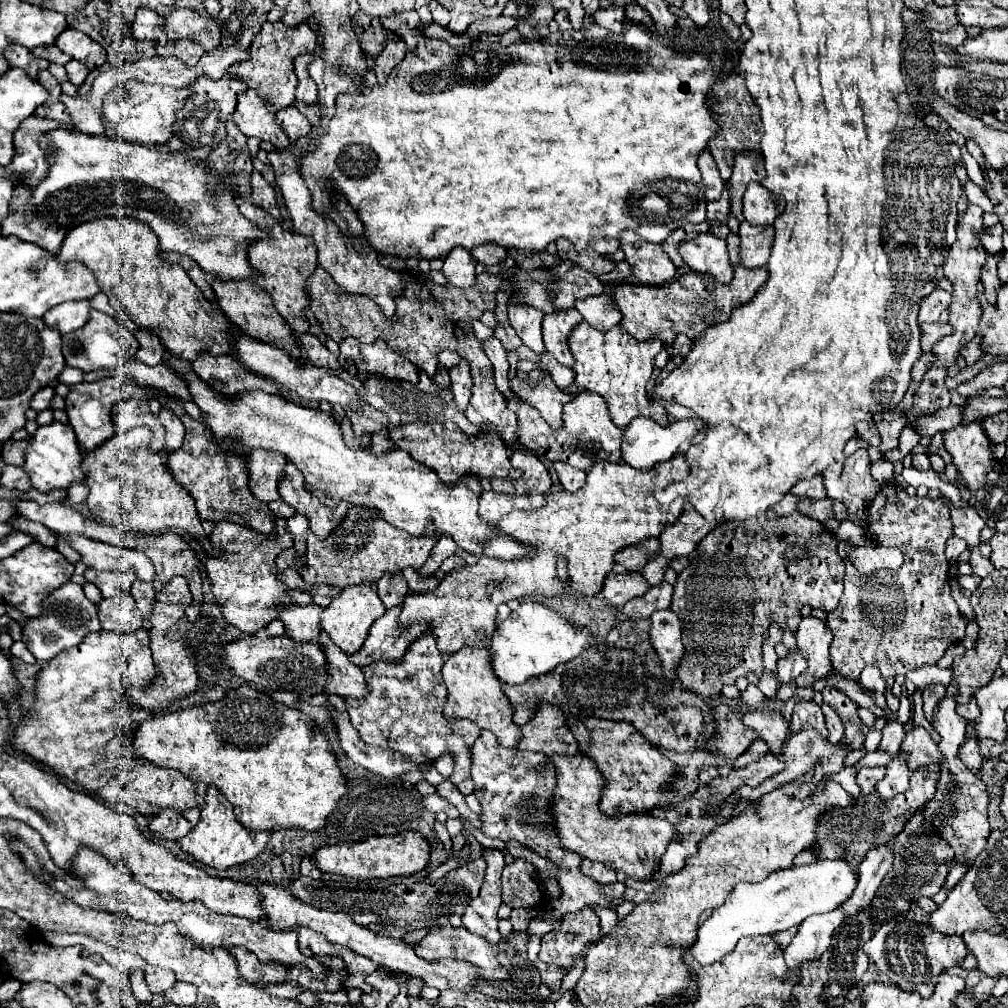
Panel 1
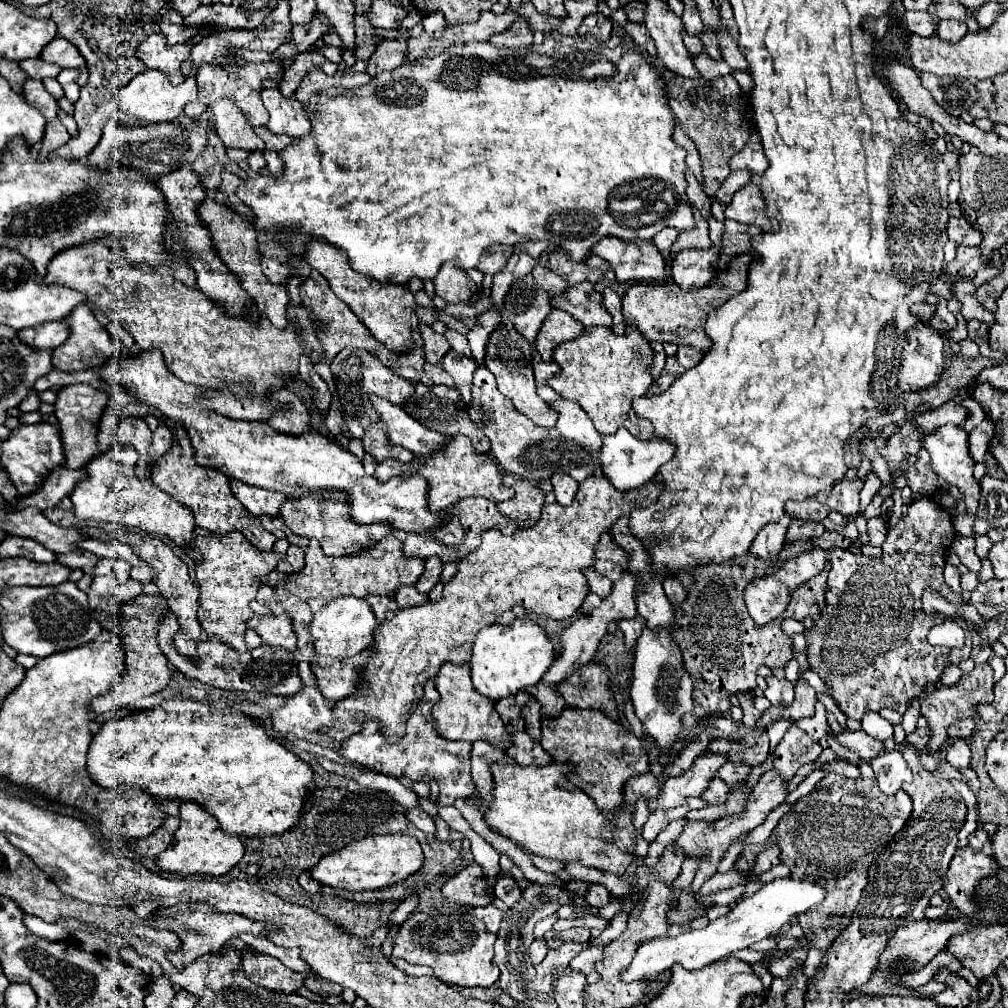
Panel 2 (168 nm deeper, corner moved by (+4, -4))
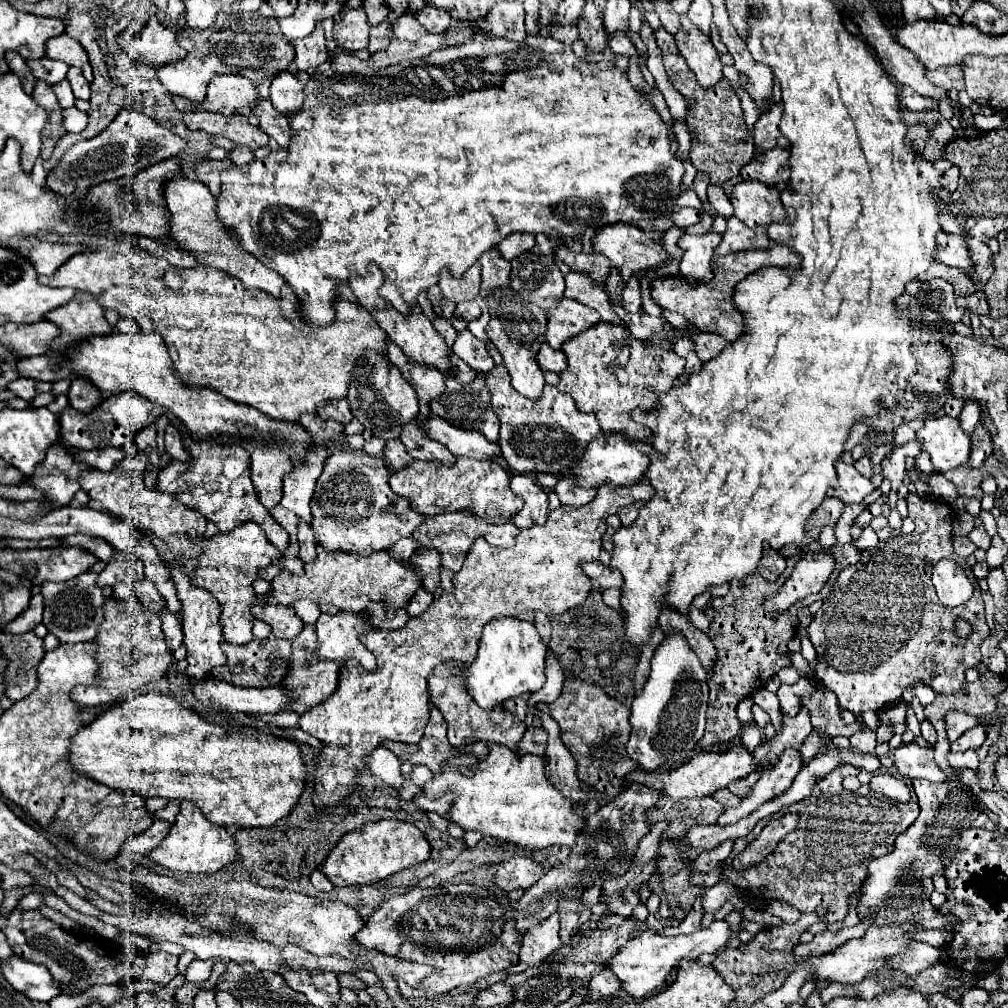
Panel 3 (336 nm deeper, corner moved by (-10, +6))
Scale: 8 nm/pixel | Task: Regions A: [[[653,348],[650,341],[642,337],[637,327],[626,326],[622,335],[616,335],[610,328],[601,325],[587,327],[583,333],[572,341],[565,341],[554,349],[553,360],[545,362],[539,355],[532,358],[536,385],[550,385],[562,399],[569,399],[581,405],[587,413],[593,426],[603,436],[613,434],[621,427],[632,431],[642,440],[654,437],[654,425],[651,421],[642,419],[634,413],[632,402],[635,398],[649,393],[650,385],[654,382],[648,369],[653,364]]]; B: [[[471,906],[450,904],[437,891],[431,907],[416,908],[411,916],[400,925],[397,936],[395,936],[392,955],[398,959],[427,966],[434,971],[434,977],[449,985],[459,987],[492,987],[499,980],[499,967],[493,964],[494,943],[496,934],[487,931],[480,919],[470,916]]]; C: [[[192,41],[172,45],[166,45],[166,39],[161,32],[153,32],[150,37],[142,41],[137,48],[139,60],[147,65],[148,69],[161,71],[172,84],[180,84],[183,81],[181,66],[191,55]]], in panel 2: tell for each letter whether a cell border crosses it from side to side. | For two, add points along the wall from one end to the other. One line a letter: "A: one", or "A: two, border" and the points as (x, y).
A: two, border (554, 359), (554, 362), (559, 367), (559, 373), (553, 376), (548, 381), (548, 384)
B: one
C: one

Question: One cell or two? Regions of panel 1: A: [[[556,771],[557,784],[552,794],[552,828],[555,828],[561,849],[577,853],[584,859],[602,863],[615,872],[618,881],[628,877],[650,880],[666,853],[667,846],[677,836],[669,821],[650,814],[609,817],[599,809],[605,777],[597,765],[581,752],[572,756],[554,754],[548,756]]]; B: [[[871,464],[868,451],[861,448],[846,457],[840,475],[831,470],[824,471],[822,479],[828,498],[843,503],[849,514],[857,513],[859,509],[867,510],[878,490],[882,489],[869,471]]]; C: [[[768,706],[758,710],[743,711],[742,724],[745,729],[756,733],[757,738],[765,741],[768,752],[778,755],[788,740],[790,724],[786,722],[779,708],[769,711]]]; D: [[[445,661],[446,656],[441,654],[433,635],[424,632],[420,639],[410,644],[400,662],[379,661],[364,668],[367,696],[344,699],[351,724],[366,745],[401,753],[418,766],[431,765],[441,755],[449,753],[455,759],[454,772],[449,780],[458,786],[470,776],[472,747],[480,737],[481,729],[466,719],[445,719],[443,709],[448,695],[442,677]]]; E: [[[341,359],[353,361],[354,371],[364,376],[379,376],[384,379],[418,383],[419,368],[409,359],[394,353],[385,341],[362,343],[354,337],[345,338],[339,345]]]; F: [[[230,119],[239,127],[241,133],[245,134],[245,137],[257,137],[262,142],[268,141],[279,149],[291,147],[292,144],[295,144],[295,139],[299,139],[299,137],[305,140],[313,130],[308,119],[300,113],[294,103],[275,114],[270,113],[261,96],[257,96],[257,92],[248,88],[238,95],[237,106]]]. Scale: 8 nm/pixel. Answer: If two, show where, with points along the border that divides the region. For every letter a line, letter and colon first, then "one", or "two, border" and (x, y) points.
A: one
B: one
C: one
D: one
E: one
F: two, border (274, 114), (276, 123), (292, 143)

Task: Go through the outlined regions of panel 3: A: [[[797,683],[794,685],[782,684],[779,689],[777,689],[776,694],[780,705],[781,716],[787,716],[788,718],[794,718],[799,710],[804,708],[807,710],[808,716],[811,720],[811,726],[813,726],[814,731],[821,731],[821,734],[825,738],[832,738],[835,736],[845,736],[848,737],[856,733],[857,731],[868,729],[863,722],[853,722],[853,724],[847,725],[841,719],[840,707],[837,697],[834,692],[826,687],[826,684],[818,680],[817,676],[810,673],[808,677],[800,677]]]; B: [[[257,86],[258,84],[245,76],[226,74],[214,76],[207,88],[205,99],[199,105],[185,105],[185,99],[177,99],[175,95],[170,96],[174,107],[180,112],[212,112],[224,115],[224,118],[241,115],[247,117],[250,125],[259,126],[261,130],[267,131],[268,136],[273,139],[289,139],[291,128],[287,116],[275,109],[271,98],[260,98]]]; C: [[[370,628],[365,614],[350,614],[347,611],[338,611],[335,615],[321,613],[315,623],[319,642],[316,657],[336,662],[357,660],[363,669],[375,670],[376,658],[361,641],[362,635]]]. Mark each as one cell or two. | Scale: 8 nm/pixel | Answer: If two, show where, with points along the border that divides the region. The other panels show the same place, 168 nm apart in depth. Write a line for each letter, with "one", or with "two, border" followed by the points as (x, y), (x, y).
A: two, border (807, 677), (811, 690), (799, 698), (801, 708)
B: two, border (259, 97), (251, 107), (251, 112), (258, 125)
C: one

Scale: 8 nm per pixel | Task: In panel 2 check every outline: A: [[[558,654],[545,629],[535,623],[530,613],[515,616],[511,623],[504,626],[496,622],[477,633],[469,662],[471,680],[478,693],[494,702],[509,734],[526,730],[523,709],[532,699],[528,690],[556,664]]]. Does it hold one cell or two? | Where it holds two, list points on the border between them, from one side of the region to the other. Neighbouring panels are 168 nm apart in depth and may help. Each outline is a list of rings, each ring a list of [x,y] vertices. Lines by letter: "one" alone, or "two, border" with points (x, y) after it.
A: two, border (527, 690), (521, 689), (513, 694), (503, 696), (494, 702)

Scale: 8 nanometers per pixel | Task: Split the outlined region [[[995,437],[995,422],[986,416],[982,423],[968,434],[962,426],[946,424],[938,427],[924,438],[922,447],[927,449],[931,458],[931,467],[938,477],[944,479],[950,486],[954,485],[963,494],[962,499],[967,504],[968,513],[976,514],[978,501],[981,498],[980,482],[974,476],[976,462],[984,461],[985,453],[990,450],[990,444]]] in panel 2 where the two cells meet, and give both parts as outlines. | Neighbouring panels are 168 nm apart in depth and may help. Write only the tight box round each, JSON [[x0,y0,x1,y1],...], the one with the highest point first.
[[969,416,995,462],[922,424,981,514]]

